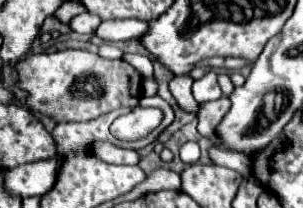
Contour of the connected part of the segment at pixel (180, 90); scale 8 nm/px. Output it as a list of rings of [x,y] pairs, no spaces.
[[[174,76],[170,80],[170,84],[168,84],[172,96],[180,102],[180,106],[184,110],[188,110],[188,112],[196,112],[198,110],[198,102],[194,100],[190,86],[192,86],[192,78],[188,78],[188,76]]]

